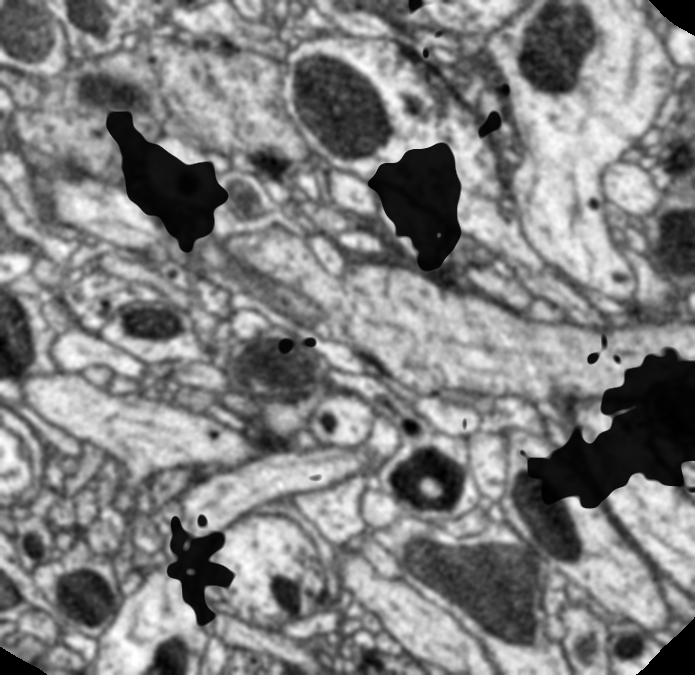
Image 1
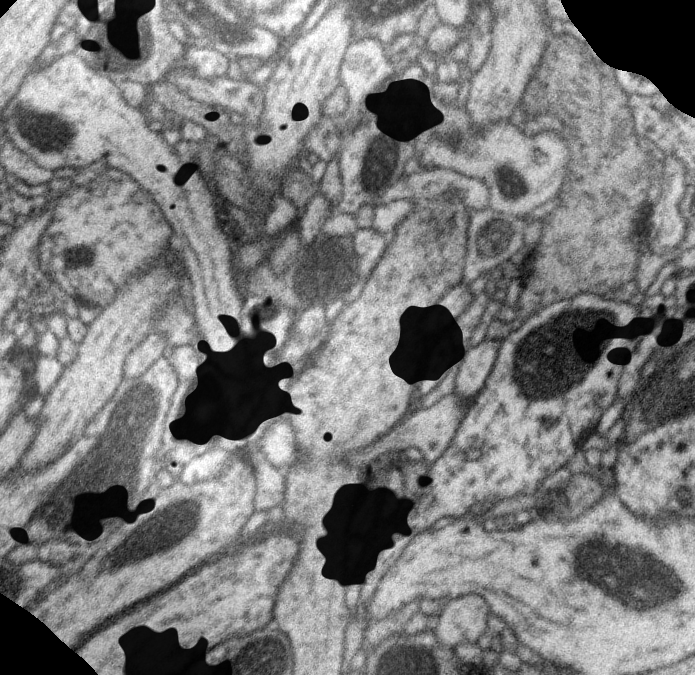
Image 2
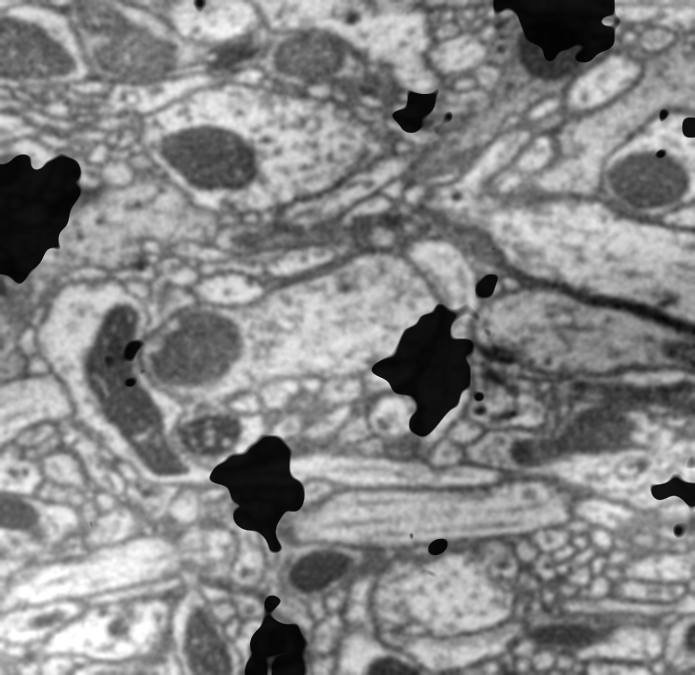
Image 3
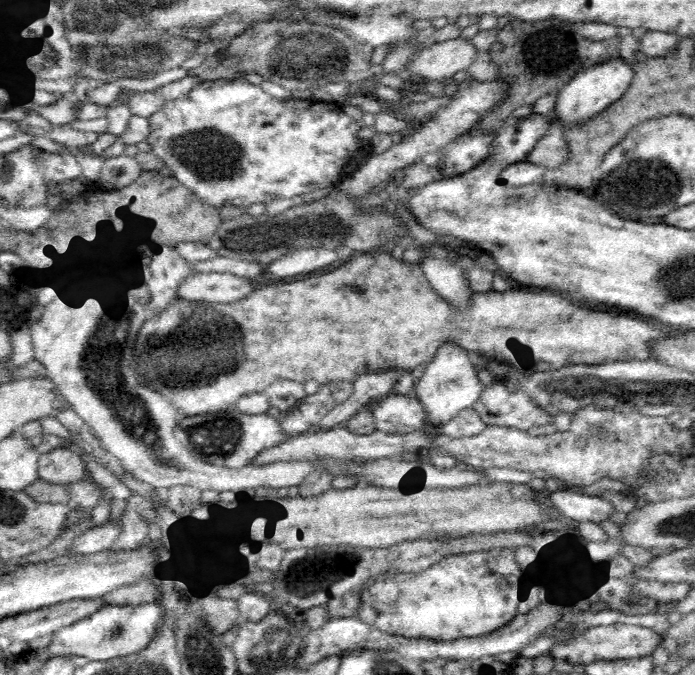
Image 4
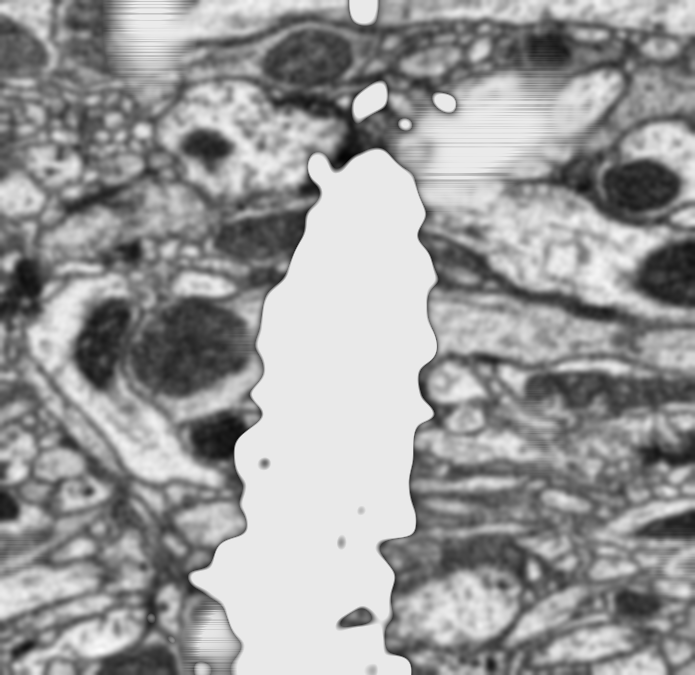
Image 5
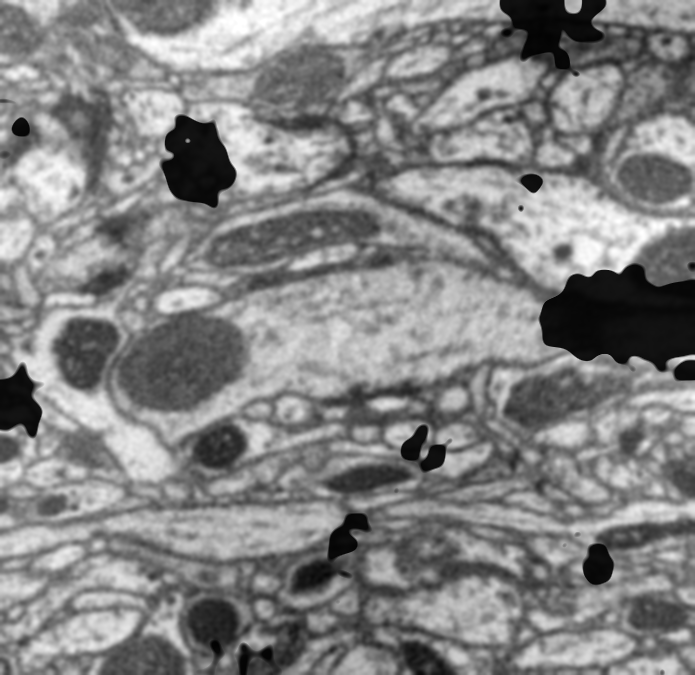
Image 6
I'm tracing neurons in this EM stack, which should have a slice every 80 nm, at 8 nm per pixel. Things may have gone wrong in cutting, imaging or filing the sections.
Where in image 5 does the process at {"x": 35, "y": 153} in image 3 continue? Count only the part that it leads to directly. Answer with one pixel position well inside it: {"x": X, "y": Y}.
{"x": 15, "y": 193}

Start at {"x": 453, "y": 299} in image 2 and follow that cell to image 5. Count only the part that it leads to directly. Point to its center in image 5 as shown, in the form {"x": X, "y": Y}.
{"x": 194, "y": 284}

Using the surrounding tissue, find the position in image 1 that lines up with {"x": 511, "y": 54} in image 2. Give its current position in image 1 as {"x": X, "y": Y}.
{"x": 52, "y": 193}

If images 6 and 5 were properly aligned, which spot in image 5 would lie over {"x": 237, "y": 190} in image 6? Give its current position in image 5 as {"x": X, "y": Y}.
{"x": 241, "y": 176}

